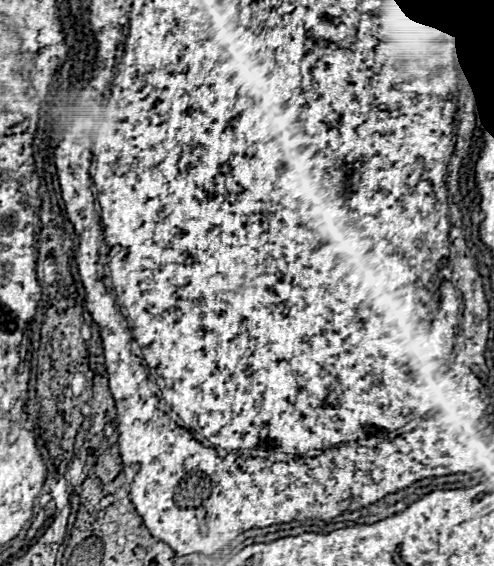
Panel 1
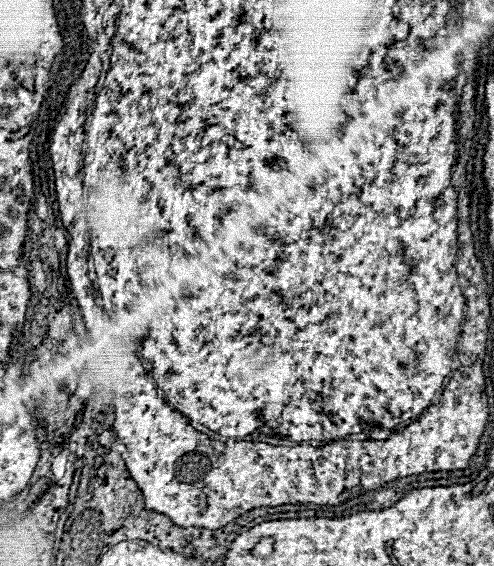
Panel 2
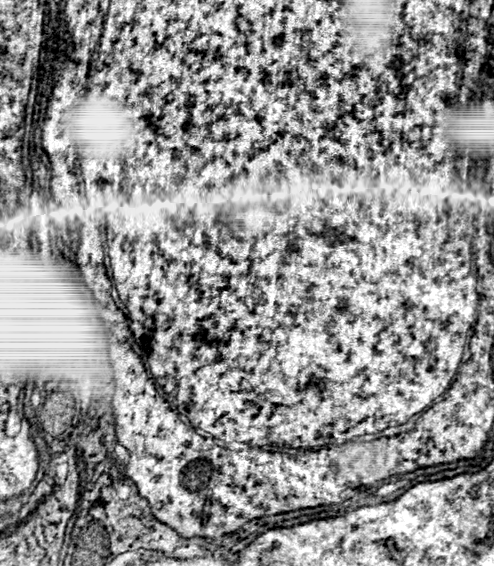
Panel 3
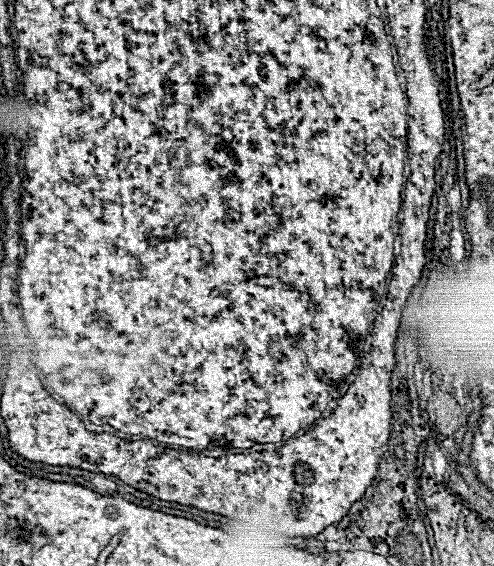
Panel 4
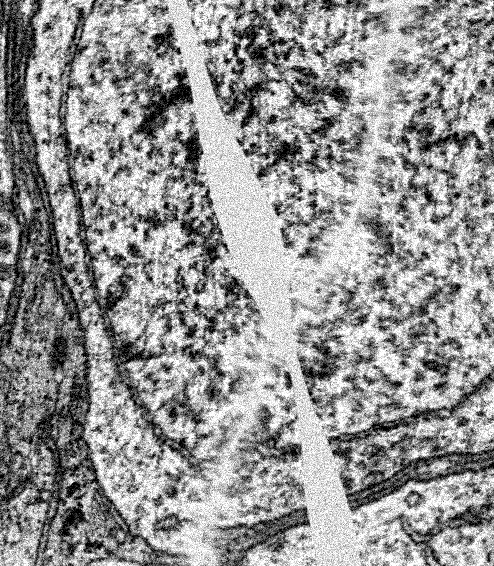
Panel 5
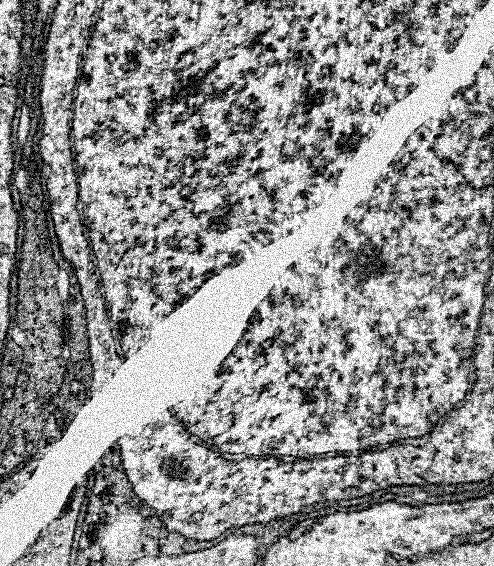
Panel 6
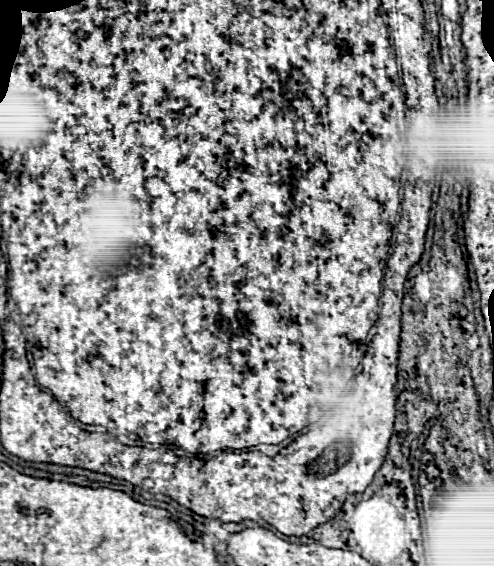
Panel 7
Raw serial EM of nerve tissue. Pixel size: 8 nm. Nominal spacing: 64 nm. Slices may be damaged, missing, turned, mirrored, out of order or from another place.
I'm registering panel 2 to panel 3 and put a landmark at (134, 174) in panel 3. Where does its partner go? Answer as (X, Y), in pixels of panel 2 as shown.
(131, 174)

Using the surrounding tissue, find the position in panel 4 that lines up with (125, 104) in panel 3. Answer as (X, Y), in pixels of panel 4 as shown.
(360, 103)

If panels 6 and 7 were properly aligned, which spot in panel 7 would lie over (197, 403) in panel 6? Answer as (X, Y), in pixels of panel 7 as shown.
(323, 380)

